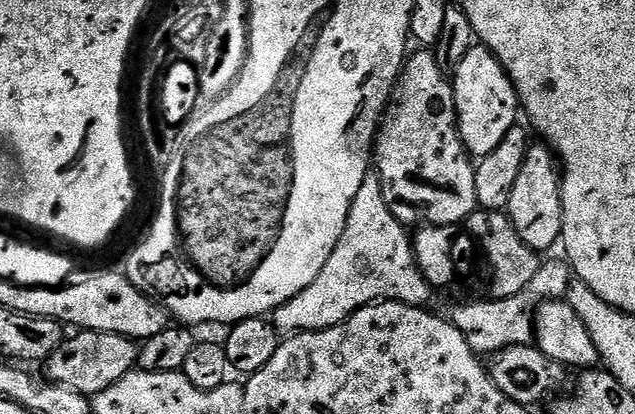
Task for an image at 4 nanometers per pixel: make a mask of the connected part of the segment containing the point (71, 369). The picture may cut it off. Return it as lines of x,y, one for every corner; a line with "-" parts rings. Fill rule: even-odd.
85,330
72,333
61,345
58,346
48,358
45,359
47,374
52,383
62,384
73,388
77,392
94,396
105,392
117,380
136,369
139,361
139,346
132,339
120,334
109,332
93,332

